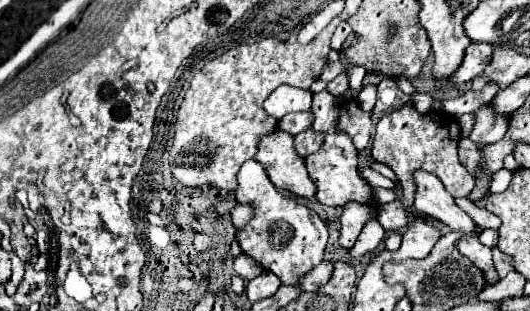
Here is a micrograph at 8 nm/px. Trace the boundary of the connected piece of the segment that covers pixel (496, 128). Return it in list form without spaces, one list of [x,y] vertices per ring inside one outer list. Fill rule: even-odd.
[[[492,101],[486,105],[480,105],[474,113],[474,129],[470,133],[470,139],[484,145],[494,143],[504,137],[504,133],[510,127],[510,115],[498,115],[492,107]]]

